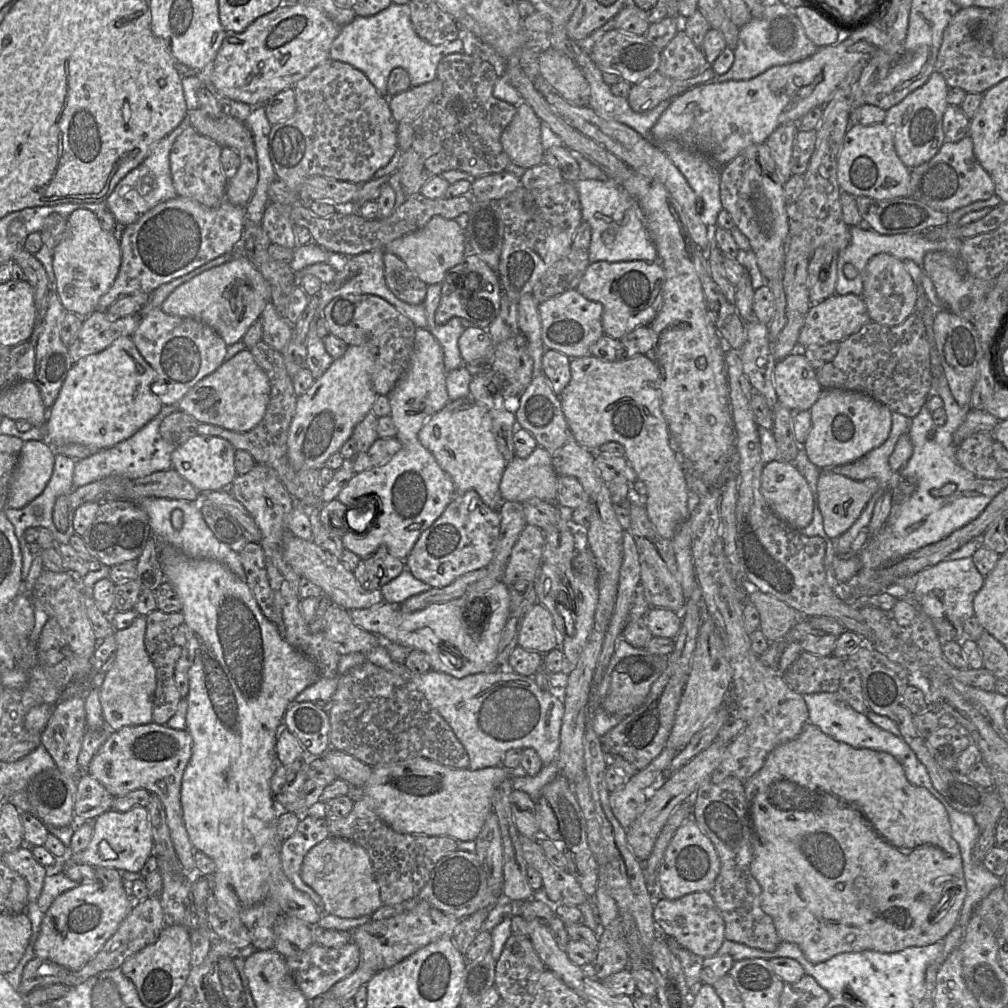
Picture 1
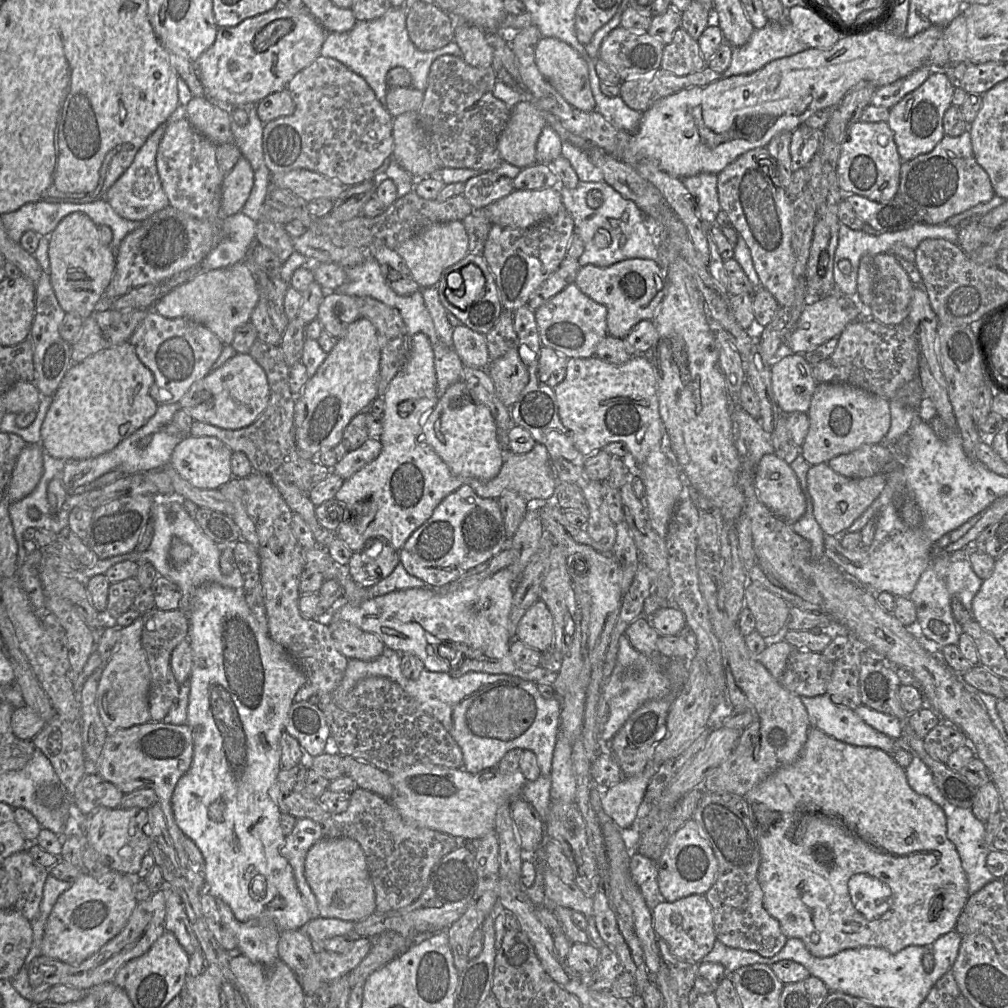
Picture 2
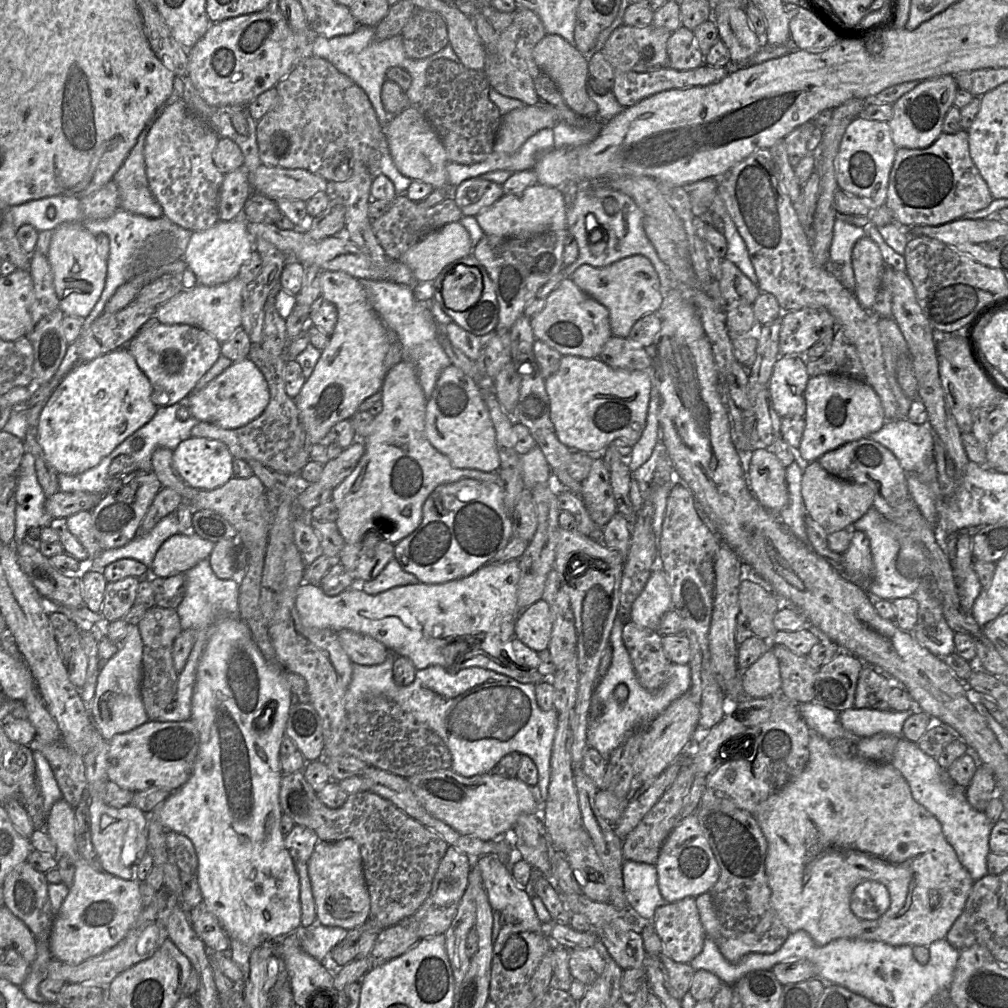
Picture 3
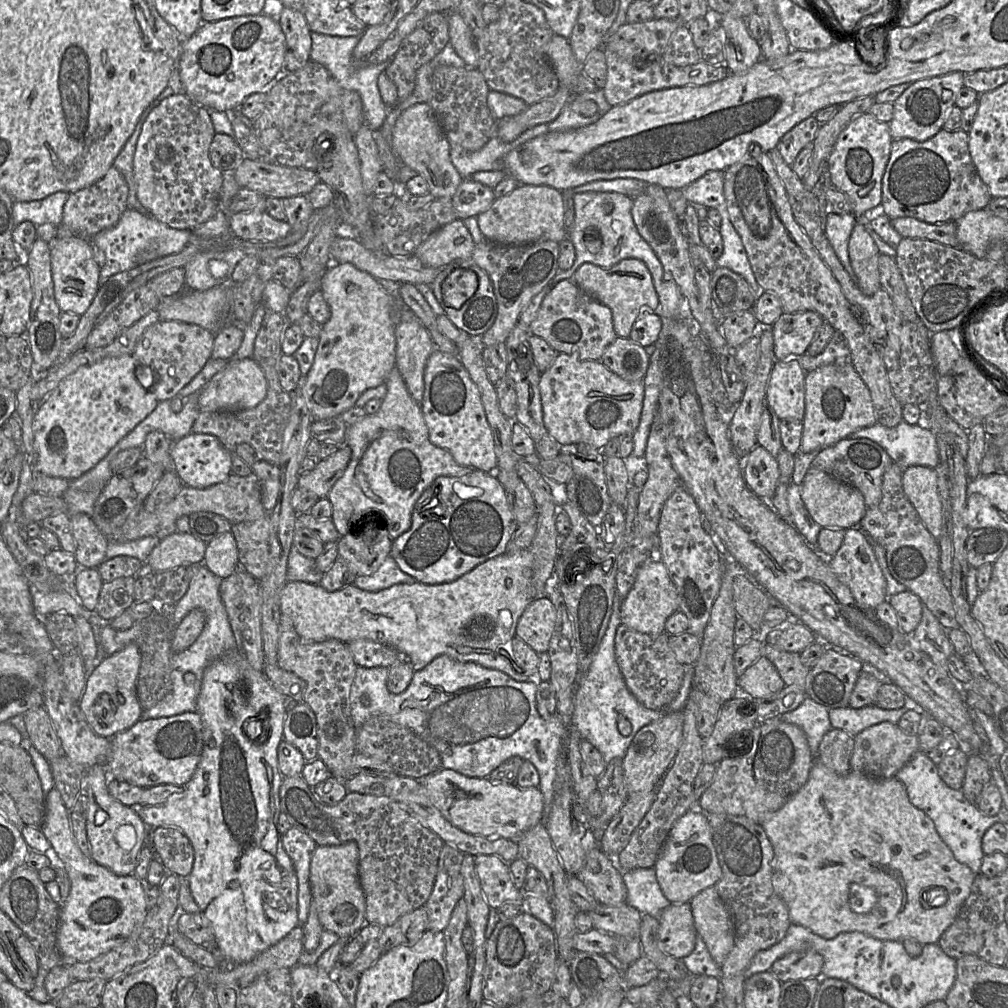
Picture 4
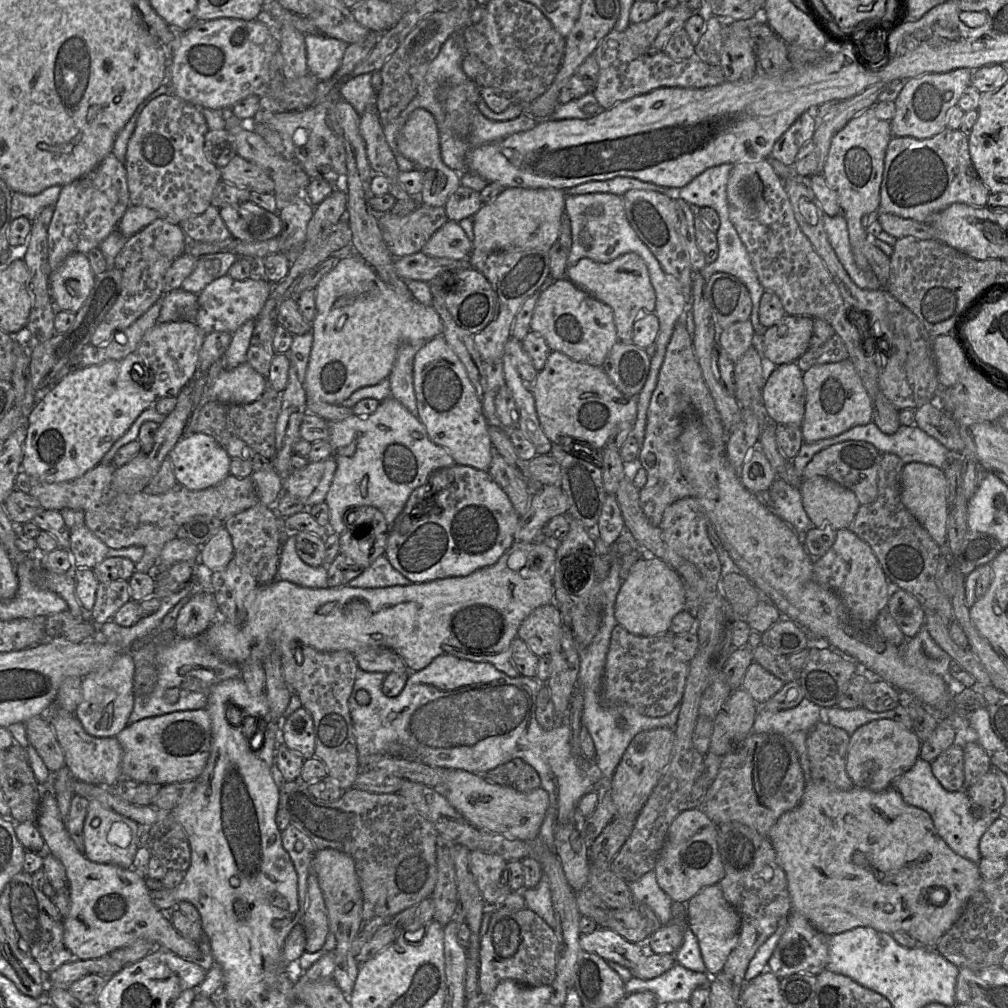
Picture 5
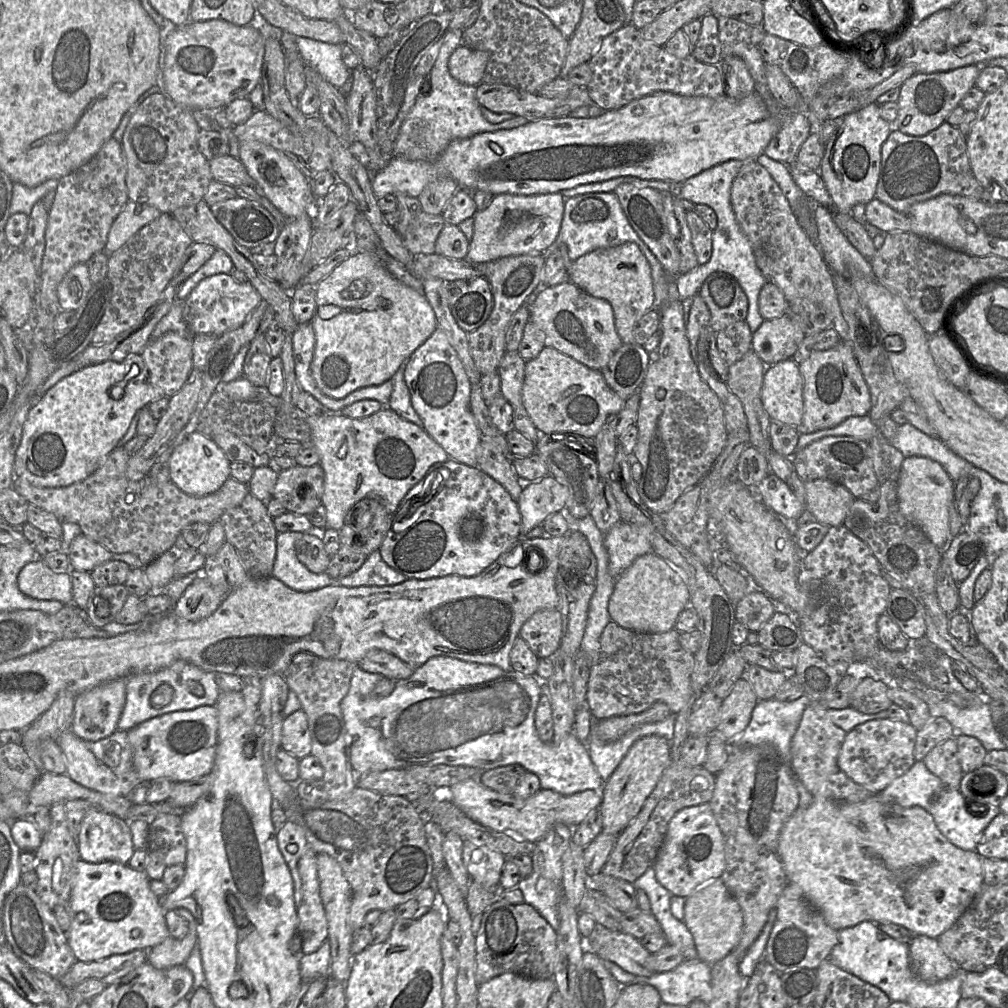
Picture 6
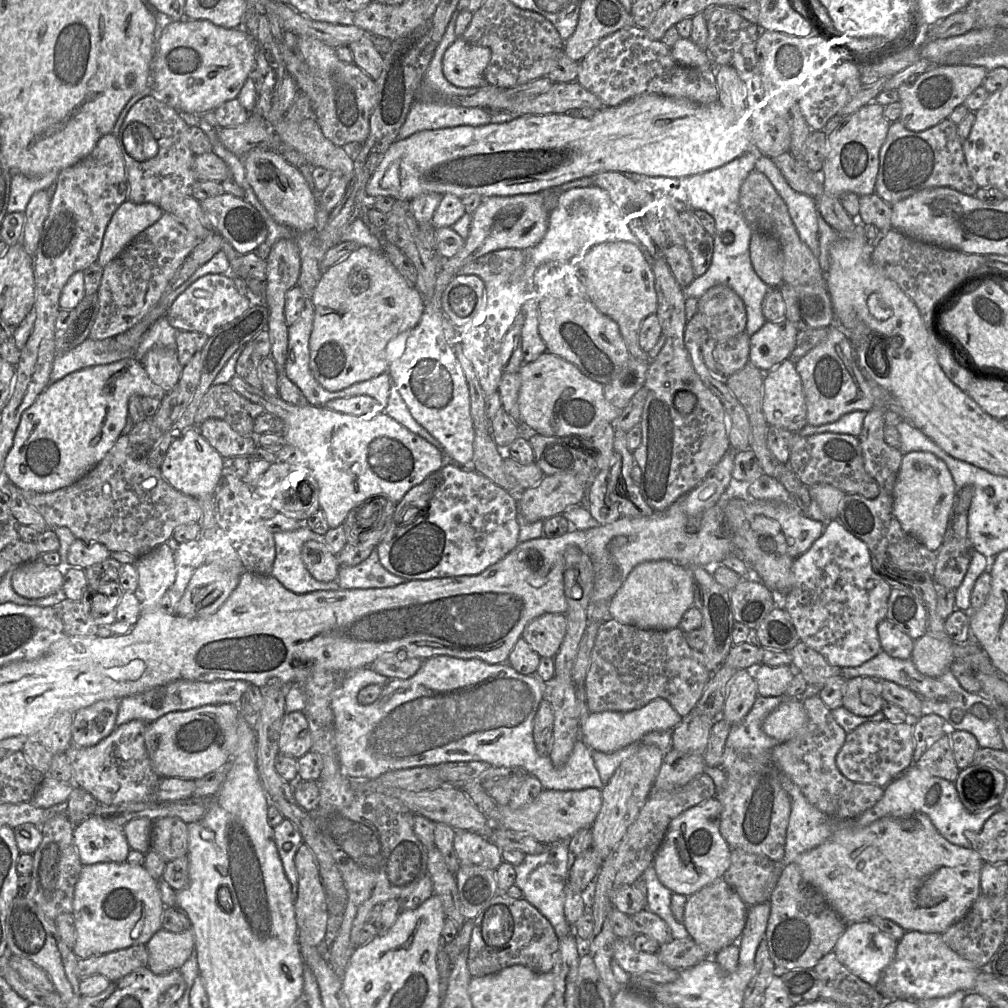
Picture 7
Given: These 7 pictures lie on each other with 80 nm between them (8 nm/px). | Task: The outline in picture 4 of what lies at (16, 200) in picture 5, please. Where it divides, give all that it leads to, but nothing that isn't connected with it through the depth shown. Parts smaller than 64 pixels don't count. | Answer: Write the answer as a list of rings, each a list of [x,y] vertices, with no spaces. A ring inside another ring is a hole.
[[[58,191],[41,200],[13,202],[14,226],[23,221],[30,221],[35,226],[51,223],[58,227],[62,221],[63,207],[68,196],[68,192]]]

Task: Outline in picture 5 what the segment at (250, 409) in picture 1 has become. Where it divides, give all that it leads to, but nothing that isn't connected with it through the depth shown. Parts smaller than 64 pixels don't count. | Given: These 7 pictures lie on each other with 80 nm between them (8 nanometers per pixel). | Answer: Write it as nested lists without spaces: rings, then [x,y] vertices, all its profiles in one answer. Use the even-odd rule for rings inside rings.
[[[245,362],[232,370],[223,370],[210,387],[210,401],[249,404],[258,400],[267,389],[265,377]]]

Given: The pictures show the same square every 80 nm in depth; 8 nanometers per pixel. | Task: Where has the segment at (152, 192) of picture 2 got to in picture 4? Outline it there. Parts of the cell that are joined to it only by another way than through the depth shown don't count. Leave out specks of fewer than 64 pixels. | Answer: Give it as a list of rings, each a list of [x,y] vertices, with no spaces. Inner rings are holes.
[[[149,106],[144,111],[133,134],[125,143],[125,145],[123,146],[122,150],[116,157],[113,164],[115,168],[123,175],[128,185],[128,200],[127,200],[128,207],[134,208],[139,211],[145,211],[145,208],[143,208],[140,205],[136,197],[136,183],[135,183],[134,174],[133,174],[133,158],[134,158],[134,153],[136,149],[136,143],[141,133],[142,126],[146,118],[148,117],[149,113],[153,109],[154,108],[151,108],[151,106]]]

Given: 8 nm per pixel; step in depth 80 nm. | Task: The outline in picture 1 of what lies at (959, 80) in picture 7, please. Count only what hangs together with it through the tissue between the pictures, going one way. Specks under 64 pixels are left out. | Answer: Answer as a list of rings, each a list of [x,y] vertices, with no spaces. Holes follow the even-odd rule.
[[[934,71],[923,86],[886,111],[884,124],[892,131],[898,157],[909,169],[933,158],[946,141],[943,132],[943,115],[949,105],[948,90],[944,76]]]

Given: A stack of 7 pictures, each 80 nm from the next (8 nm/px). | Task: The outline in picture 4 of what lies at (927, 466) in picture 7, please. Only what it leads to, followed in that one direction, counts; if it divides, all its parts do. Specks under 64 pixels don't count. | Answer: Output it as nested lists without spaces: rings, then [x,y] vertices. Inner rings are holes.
[[[925,466],[905,468],[903,489],[927,530],[938,540],[942,533],[943,508],[938,493],[936,470]]]

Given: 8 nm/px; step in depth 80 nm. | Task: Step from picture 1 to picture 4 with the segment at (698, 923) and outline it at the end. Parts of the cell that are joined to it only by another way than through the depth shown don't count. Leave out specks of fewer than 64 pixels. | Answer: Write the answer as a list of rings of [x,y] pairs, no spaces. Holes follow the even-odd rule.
[[[690,903],[671,904],[660,915],[659,946],[668,955],[682,960],[696,945],[698,933]]]

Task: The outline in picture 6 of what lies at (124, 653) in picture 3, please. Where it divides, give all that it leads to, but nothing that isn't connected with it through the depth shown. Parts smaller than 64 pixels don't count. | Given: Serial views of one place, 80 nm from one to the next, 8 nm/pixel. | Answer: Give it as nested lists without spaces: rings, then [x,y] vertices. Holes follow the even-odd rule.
[[[127,679],[100,684],[76,696],[72,732],[79,738],[96,742],[117,730],[126,701]]]

